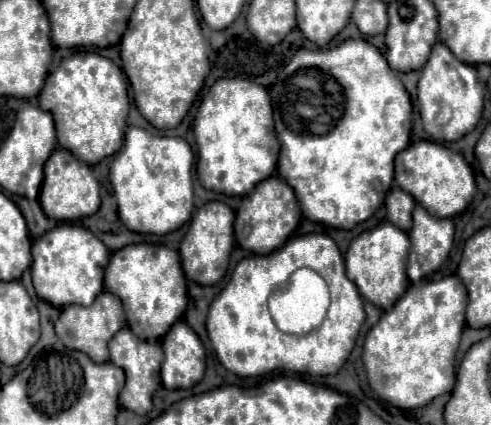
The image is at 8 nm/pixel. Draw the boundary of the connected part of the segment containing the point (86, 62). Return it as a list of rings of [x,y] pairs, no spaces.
[[[77,52],[47,76],[39,94],[39,106],[53,114],[59,146],[83,162],[97,164],[115,154],[123,144],[129,114],[129,98],[125,96],[127,84],[119,66],[93,52]]]

